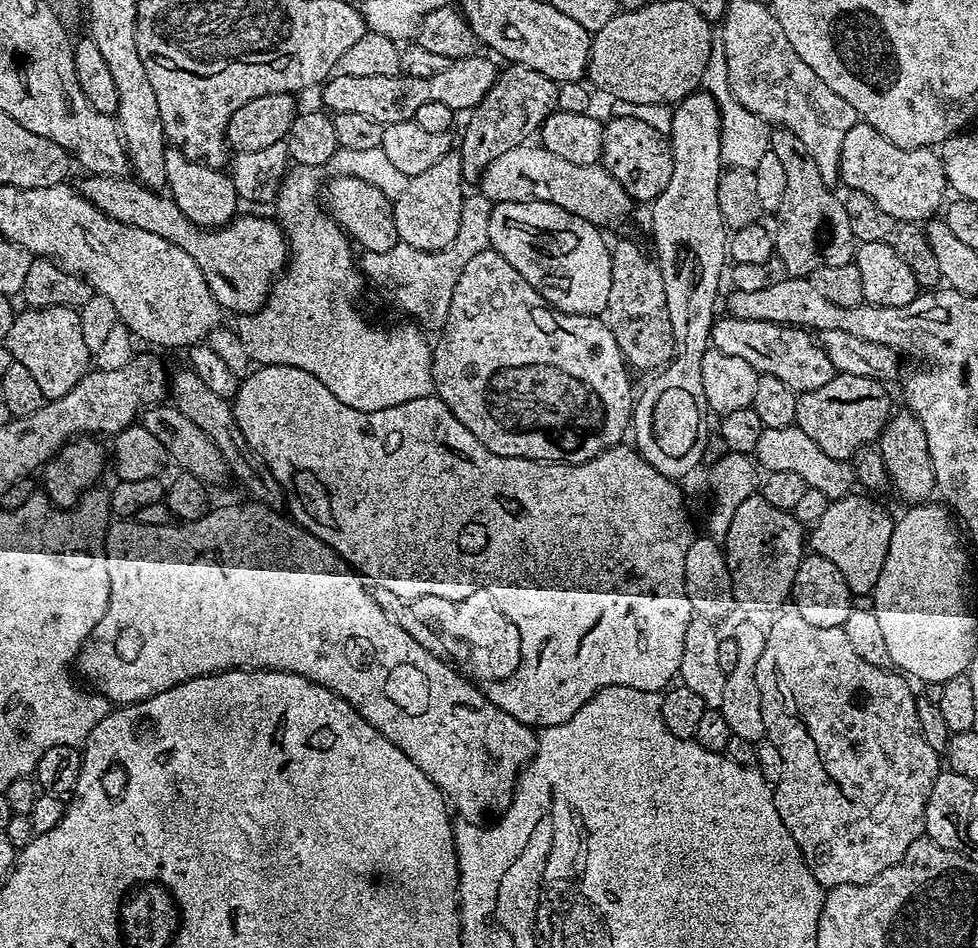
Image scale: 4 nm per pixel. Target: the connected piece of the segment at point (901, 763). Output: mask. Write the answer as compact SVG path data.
M794 610L787 611L781 611L776 617L781 616L772 625L767 625L762 658L758 658L756 663L758 694L762 694L762 718L766 738L774 746L778 746L778 751L782 753L782 778L775 784L772 794L774 806L778 806L778 818L782 818L786 830L790 830L794 842L798 842L806 866L810 866L810 874L814 874L816 881L825 890L847 884L868 884L878 878L882 870L890 870L890 866L897 864L906 854L906 850L910 850L910 846L914 846L914 842L924 836L926 798L930 798L934 778L938 778L942 771L942 756L927 744L926 737L922 734L922 726L918 722L917 693L912 693L913 685L899 671L870 666L870 662L865 662L851 648L843 628L810 626L810 622L802 618L802 614Z

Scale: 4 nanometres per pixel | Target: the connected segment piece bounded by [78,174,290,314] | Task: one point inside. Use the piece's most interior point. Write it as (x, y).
(240, 260)

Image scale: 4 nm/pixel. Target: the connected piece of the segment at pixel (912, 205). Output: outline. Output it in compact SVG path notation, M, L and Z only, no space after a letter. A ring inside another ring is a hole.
M858 122L842 142L839 179L845 180L851 191L870 194L894 218L927 222L941 211L944 191L950 188L944 161L934 153L932 148L894 146L874 126Z

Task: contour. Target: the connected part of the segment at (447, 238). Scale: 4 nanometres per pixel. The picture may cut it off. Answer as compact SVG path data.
M449 150L430 168L411 177L402 194L392 200L392 217L396 227L396 239L409 243L418 250L432 253L442 251L454 242L462 213L465 191L462 190L462 162L459 151Z

